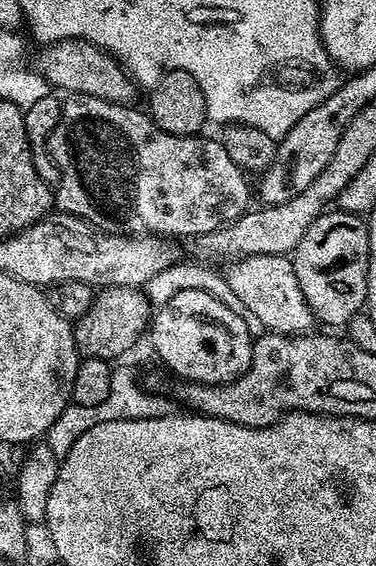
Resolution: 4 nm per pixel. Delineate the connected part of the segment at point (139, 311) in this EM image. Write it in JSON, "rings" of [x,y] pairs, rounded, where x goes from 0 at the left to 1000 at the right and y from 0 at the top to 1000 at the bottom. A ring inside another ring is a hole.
{"rings":[[[295,504],[271,509],[255,519],[242,535],[242,542],[218,560],[207,560],[194,574],[194,597],[207,625],[218,633],[250,631],[298,640],[301,631],[322,631],[364,601],[375,595],[375,587],[388,587],[391,576],[402,567],[402,541],[396,530],[386,527],[383,516],[372,509],[348,504]]]}

